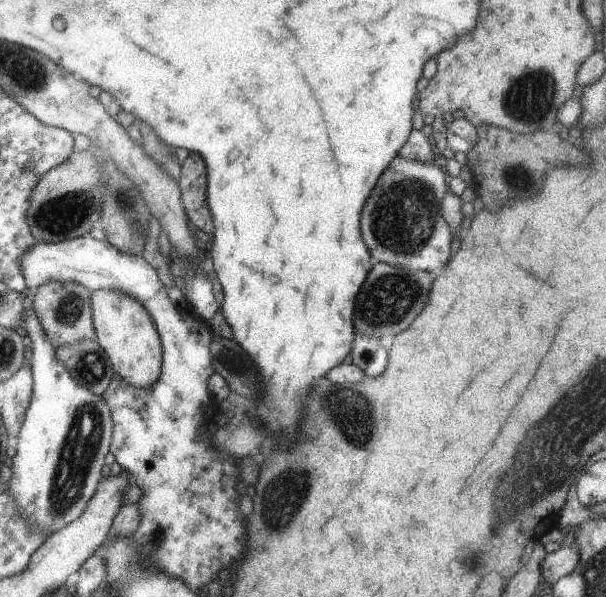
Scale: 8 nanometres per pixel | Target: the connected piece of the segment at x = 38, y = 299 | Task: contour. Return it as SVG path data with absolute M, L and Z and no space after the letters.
M53 280L39 286L36 291L36 296L32 297L32 307L54 347L82 339L96 339L91 303L93 292L90 289L74 281Z

